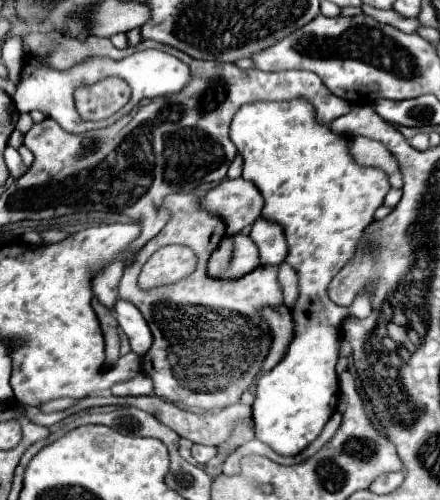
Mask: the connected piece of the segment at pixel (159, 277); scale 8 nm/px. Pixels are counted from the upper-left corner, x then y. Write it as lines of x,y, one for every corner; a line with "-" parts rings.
165,245
157,249
143,265
139,287
149,291
161,285
177,283
195,271
195,253
185,245

